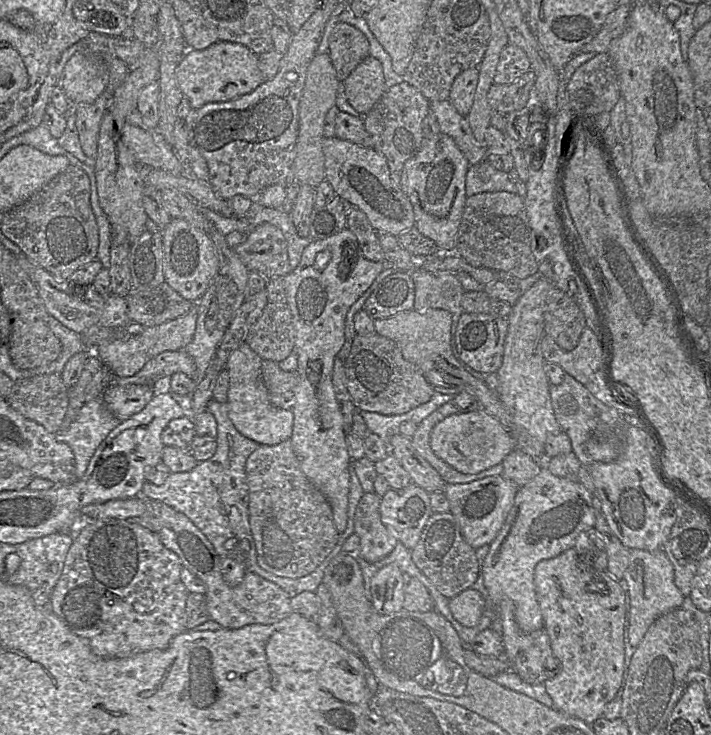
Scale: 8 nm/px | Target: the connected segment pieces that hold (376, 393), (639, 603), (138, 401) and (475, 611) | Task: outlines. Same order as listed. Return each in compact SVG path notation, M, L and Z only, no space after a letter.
M376 332L355 335L343 365L347 390L358 412L401 415L427 403L435 393L434 387L426 380L421 370L404 359L397 344Z
M631 549L630 561L624 574L628 586L627 592L627 627L631 646L637 647L647 630L660 616L682 607L685 596L675 584L674 568L663 550L649 552Z
M112 382L103 391L101 399L119 421L124 421L140 412L154 395L153 385L122 386Z
M469 588L449 600L453 618L461 625L475 627L479 624L485 609L485 600L481 593Z

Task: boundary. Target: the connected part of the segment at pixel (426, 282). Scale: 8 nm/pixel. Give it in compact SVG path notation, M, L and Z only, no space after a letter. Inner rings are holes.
M414 269L410 275L415 290L413 310L424 311L432 308L448 311L452 317L452 336L454 337L459 317L464 313L461 306L464 291L457 276L454 273L428 272L422 269Z

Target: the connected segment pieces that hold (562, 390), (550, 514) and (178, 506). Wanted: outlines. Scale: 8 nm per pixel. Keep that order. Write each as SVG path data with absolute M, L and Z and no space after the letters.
M567 373L562 383L550 386L550 398L555 418L561 430L569 436L572 452L583 466L587 467L594 462L610 463L620 456L626 427L632 423L629 415L596 399L584 384Z
M545 464L538 475L519 487L513 506L496 538L489 545L489 551L481 565L484 584L495 611L491 628L499 631L501 619L515 619L525 633L544 629L544 621L537 599L534 571L536 565L546 559L554 558L569 548L574 548L578 535L594 528L598 516L598 504L594 495L579 481L572 481L552 474Z
M211 404L206 408L217 422L217 448L208 460L199 462L187 472L170 473L162 485L144 482L140 496L145 500L164 503L187 516L207 537L221 557L229 553L229 548L238 546L238 539L248 539L252 535L249 524L249 488L246 476L246 461L260 445L243 436L229 418L229 405Z

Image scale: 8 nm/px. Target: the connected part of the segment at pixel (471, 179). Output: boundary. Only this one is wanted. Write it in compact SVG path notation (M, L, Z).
M482 161L469 166L465 177L465 193L469 197L483 192L517 194L518 189L508 173L497 170L488 162Z

